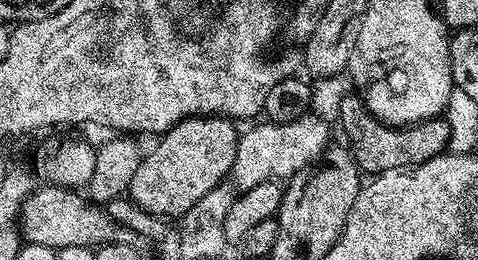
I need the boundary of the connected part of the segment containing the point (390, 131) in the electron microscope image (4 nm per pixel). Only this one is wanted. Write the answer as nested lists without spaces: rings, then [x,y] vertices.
[[[346,95],[339,105],[336,120],[341,121],[341,129],[345,132],[344,144],[357,162],[358,170],[365,175],[380,175],[399,167],[427,163],[427,159],[435,159],[449,148],[450,127],[444,116],[432,117],[418,125],[388,125],[371,115],[362,97]]]

